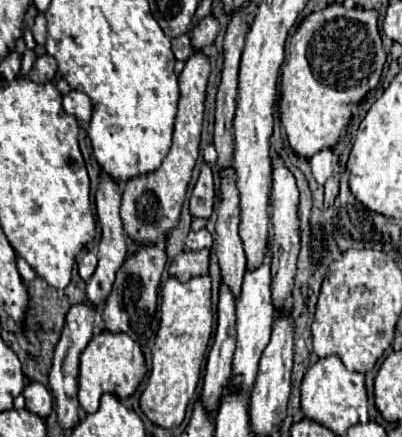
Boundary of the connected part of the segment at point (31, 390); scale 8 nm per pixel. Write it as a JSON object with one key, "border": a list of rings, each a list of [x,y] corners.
{"border":[[[40,382],[28,384],[24,390],[24,398],[26,398],[28,412],[32,412],[40,418],[46,418],[52,412],[52,394],[44,384],[40,384]]]}

